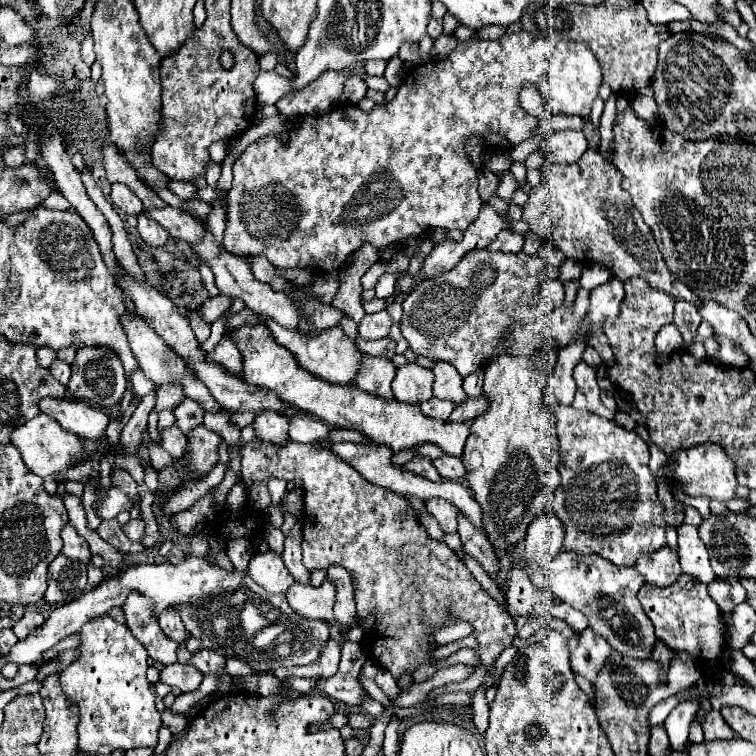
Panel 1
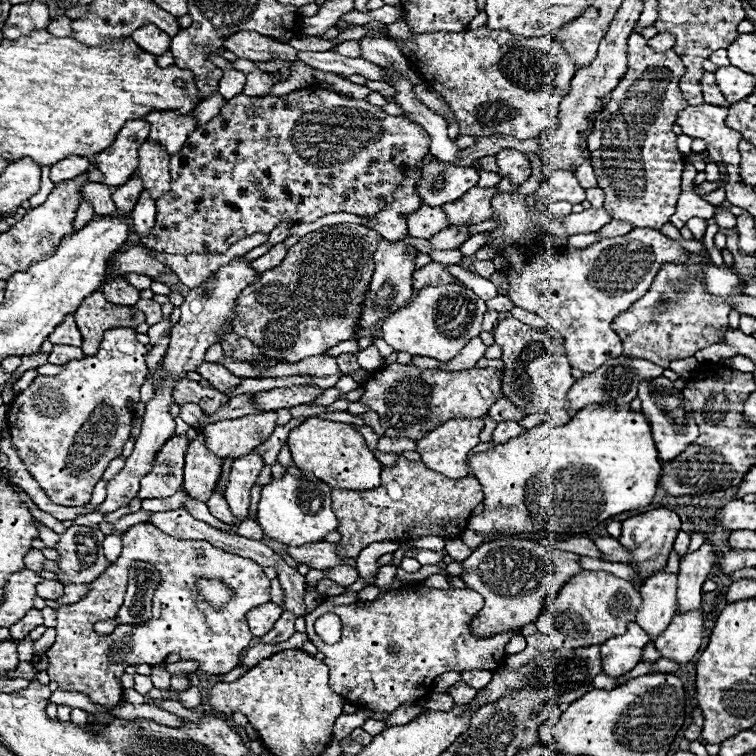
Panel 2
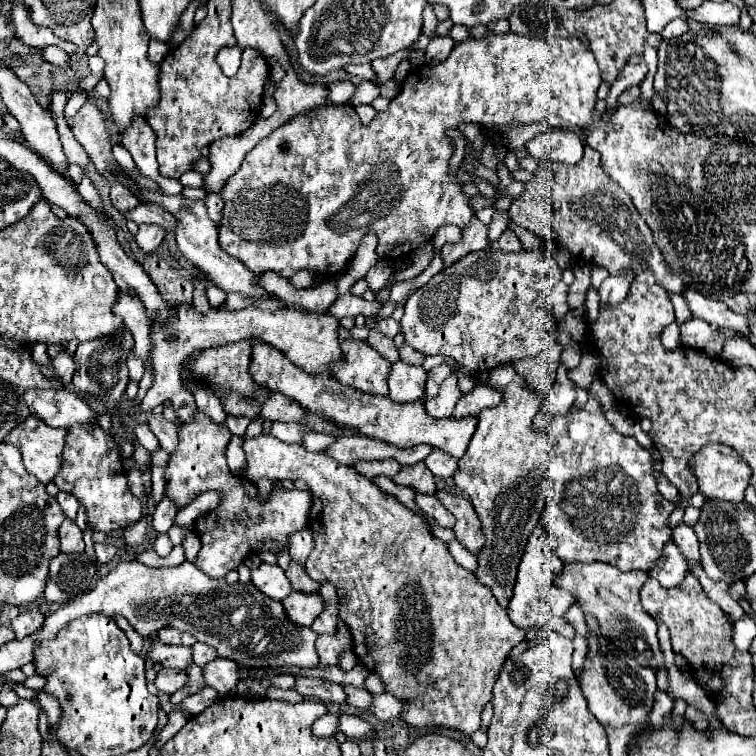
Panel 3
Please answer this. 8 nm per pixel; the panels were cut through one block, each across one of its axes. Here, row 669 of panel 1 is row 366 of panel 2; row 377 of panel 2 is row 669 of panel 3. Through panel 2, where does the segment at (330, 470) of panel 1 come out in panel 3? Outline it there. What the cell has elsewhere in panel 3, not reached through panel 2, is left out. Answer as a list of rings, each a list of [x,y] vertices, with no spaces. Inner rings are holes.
[[[258,436],[258,438],[246,438],[244,440],[244,452],[248,458],[248,480],[256,482],[260,478],[270,478],[270,480],[304,480],[312,492],[312,508],[310,508],[310,522],[308,528],[312,530],[312,538],[314,538],[314,550],[310,552],[310,556],[306,558],[306,572],[312,580],[316,582],[324,582],[330,580],[336,588],[342,590],[342,594],[346,594],[346,602],[340,606],[340,618],[348,624],[352,638],[354,638],[354,654],[360,658],[360,662],[372,672],[380,674],[384,684],[386,684],[386,692],[394,694],[396,698],[404,698],[408,700],[408,706],[404,706],[402,710],[402,718],[418,728],[424,726],[446,726],[446,728],[458,728],[464,734],[472,734],[474,730],[480,728],[480,712],[484,708],[484,704],[492,698],[492,688],[498,680],[498,674],[504,666],[504,660],[508,656],[508,652],[518,646],[526,632],[518,626],[512,624],[512,620],[508,618],[508,612],[494,600],[494,594],[490,592],[490,588],[486,588],[476,574],[464,570],[462,566],[456,564],[456,560],[452,558],[452,554],[448,552],[448,544],[438,540],[436,536],[430,534],[426,522],[414,514],[410,508],[406,508],[402,502],[398,502],[392,494],[382,492],[370,478],[362,476],[360,472],[356,472],[352,466],[344,466],[338,464],[334,458],[330,458],[328,454],[312,454],[308,452],[302,444],[286,444],[274,436]]]

